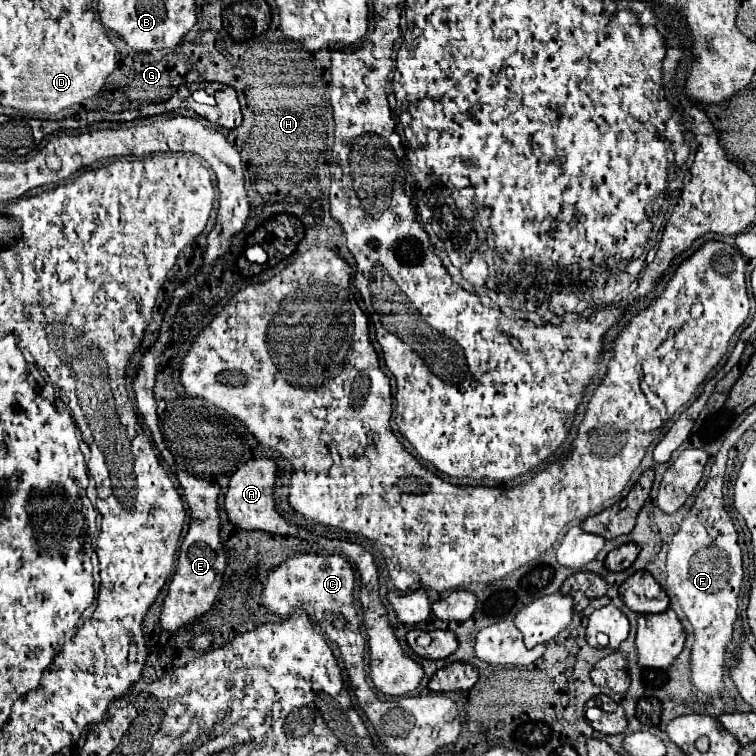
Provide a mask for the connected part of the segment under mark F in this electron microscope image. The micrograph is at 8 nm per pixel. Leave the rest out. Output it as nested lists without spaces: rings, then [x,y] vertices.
[[[721,446],[712,465],[712,477],[696,497],[694,507],[680,525],[680,531],[674,535],[666,561],[668,585],[678,597],[686,619],[694,627],[696,643],[692,647],[692,683],[708,695],[718,695],[724,689],[724,655],[726,645],[732,643],[738,593],[744,575],[736,530],[739,535],[745,530],[750,532],[750,529],[734,507],[734,485],[742,463],[744,459],[728,461],[726,447]]]

